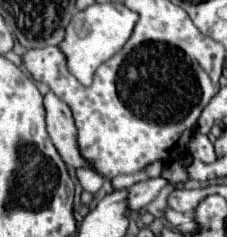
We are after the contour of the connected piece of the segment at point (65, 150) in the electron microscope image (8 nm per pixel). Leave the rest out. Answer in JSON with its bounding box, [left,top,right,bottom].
[44,93,92,169]

